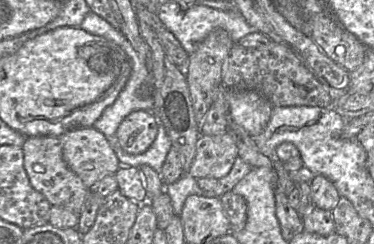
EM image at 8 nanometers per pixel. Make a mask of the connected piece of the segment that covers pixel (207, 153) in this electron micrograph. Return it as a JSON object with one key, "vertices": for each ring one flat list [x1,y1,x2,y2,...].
{"vertices":[[229,132,220,135,200,135,196,142,195,156,188,173,198,179,202,177,220,179,226,176,238,156,236,142]]}

